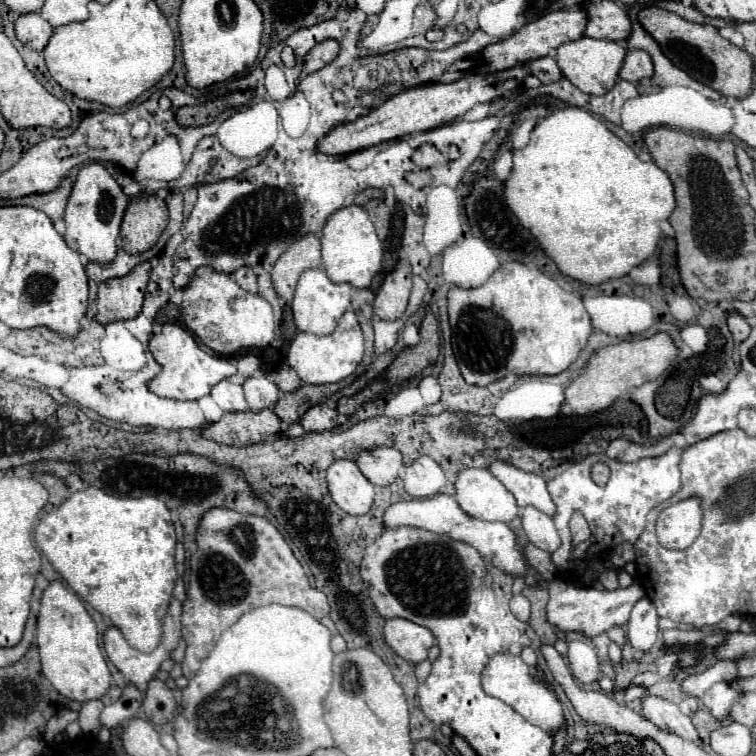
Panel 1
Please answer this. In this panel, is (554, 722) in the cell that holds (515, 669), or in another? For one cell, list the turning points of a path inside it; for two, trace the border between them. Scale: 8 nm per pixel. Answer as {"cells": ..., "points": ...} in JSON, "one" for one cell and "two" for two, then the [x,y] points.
{"cells":"one","points":[[531,695]]}

